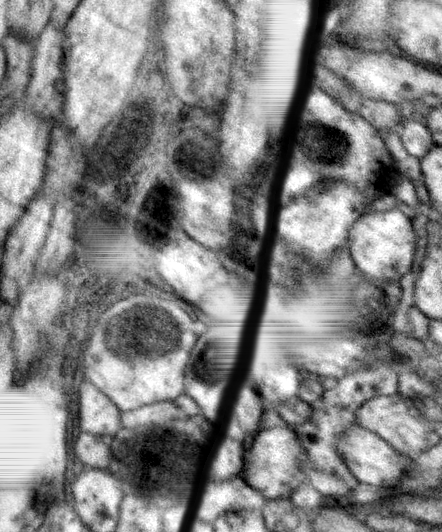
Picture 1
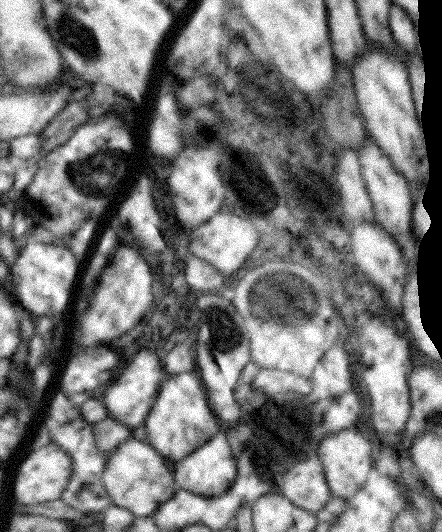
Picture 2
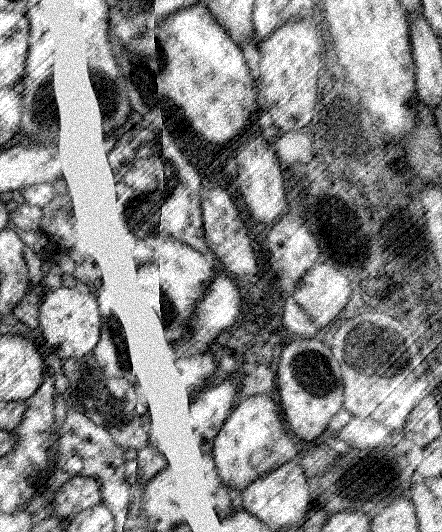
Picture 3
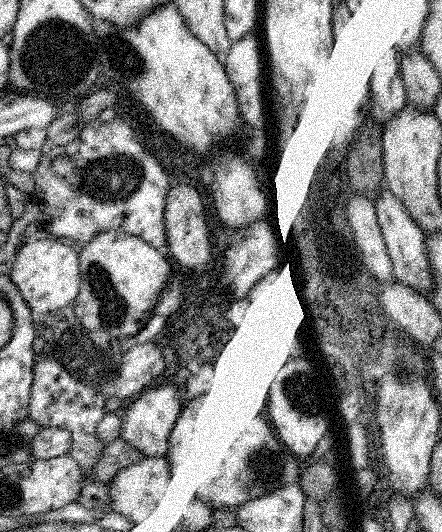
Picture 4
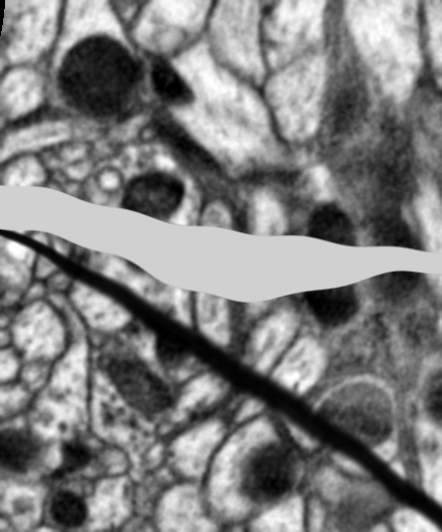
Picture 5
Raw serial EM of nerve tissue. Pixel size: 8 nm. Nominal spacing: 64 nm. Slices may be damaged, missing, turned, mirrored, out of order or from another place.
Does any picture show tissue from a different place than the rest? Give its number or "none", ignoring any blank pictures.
none

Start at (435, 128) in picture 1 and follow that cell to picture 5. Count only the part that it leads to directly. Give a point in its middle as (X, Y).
(24, 174)

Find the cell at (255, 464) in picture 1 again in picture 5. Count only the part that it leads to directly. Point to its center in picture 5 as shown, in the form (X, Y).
(178, 516)

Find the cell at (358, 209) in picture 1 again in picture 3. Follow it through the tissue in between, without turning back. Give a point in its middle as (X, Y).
(166, 275)

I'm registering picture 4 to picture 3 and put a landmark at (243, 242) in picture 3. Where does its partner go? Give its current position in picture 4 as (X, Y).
(206, 237)

